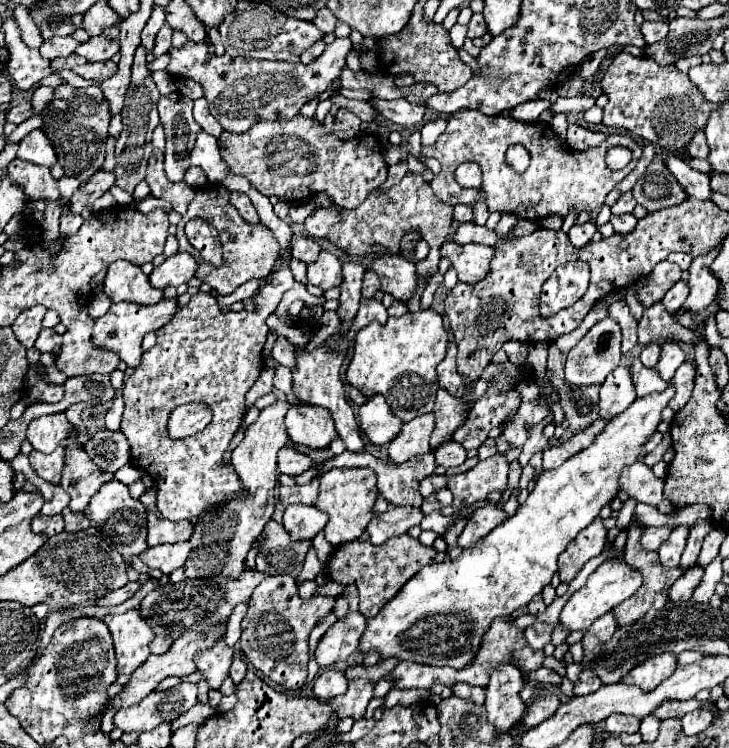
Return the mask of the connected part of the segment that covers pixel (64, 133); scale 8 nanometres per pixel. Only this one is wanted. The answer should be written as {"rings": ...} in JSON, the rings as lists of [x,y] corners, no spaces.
{"rings":[[[62,84],[56,88],[54,102],[42,112],[44,112],[42,130],[46,132],[48,140],[52,142],[58,154],[58,164],[64,168],[66,176],[74,176],[80,182],[86,182],[86,178],[90,178],[102,168],[106,158],[110,104],[106,104],[100,86],[74,88],[70,84]]]}

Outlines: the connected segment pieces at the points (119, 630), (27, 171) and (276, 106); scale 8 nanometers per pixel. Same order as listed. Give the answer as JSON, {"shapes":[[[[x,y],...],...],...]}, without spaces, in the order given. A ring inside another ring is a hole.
{"shapes":[[[[130,610],[120,616],[102,616],[102,622],[108,626],[116,658],[118,658],[118,674],[132,674],[146,658],[150,656],[150,642],[154,640],[154,632],[146,620],[138,616],[138,610]]],[[[16,158],[8,166],[8,174],[14,182],[18,182],[28,200],[58,200],[58,182],[50,174],[50,168],[36,166],[32,162],[24,162]]],[[[336,38],[324,48],[324,52],[310,64],[290,64],[290,62],[270,62],[270,60],[250,60],[232,58],[228,54],[214,56],[208,44],[186,42],[182,48],[170,48],[170,62],[166,72],[170,78],[192,78],[204,90],[210,114],[230,132],[246,132],[260,120],[290,120],[298,116],[300,108],[318,98],[332,80],[336,80],[346,66],[346,54],[352,50],[350,38]]]]}

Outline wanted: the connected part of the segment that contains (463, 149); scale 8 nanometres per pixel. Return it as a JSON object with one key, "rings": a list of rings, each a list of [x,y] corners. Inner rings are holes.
{"rings":[[[470,109],[460,111],[462,112],[450,115],[446,132],[432,146],[432,158],[436,158],[442,164],[442,170],[432,178],[430,186],[434,194],[450,206],[456,204],[470,206],[480,198],[480,190],[462,188],[454,178],[454,172],[462,162],[476,162],[482,170],[482,190],[490,212],[514,212],[520,218],[542,220],[550,214],[566,216],[572,208],[578,210],[588,208],[594,220],[600,208],[604,206],[604,200],[610,194],[610,190],[634,170],[642,156],[640,144],[632,140],[628,134],[612,134],[604,140],[604,144],[584,152],[576,152],[560,148],[558,138],[552,132],[550,124],[544,122],[528,124],[514,118],[506,118],[502,114],[490,118],[482,112],[476,114],[476,110]],[[510,144],[522,144],[530,152],[532,160],[524,174],[514,172],[506,162],[504,154]],[[612,146],[624,146],[632,150],[632,160],[624,170],[610,170],[606,166],[606,152]]]}

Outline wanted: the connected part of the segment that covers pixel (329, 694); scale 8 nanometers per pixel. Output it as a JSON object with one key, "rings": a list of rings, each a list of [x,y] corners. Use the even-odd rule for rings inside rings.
{"rings":[[[326,670],[316,678],[312,692],[314,692],[314,698],[318,698],[320,702],[326,702],[326,700],[332,700],[332,698],[344,694],[346,688],[348,688],[348,680],[342,672]]]}

